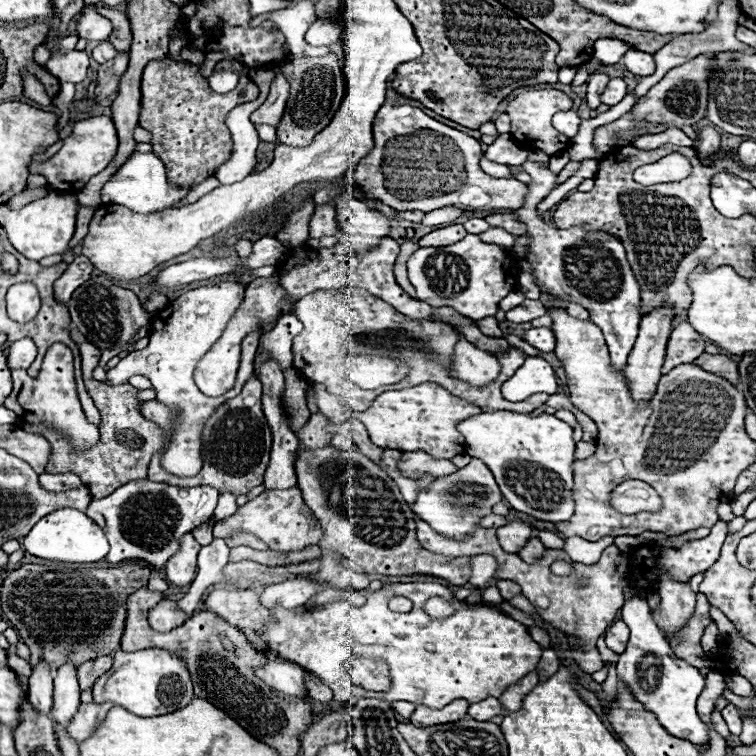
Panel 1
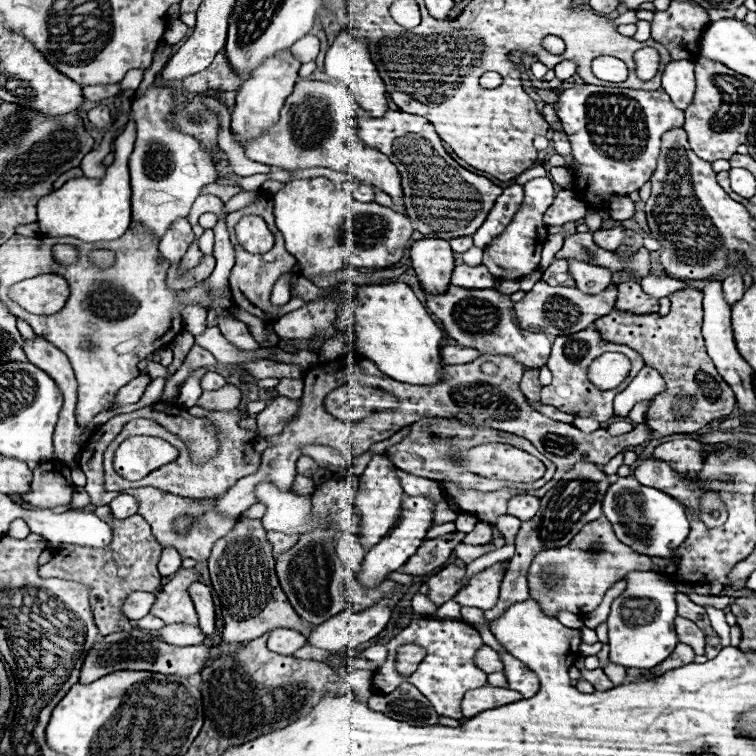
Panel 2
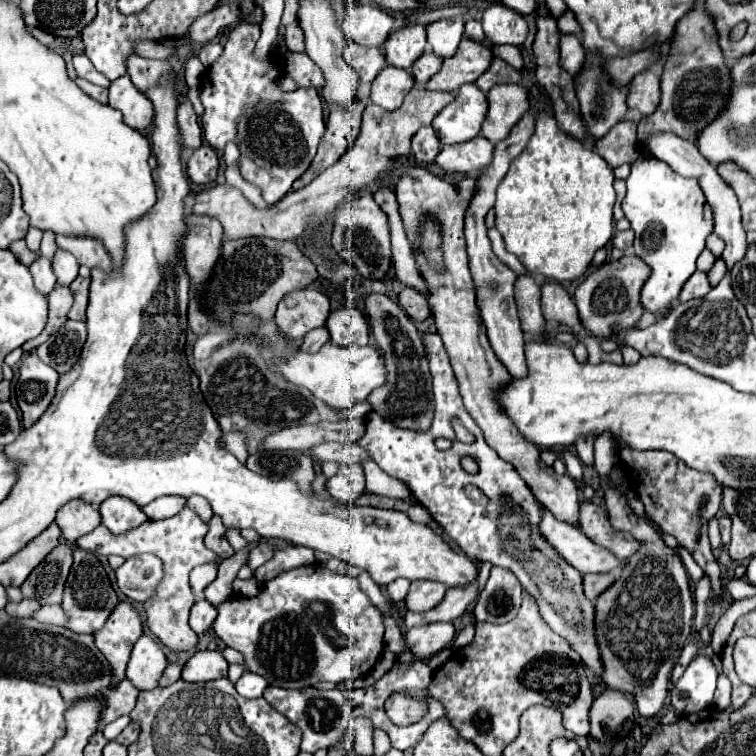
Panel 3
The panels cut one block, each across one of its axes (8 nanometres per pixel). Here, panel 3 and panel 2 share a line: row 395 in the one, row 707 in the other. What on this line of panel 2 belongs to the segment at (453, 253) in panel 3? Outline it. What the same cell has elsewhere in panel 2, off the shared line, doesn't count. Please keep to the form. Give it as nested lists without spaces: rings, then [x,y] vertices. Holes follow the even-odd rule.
[[[480,686],[468,690],[462,698],[462,714],[464,718],[472,718],[484,710],[492,710],[498,706],[512,704],[514,700],[522,700],[520,692],[508,688],[494,688],[494,686]]]

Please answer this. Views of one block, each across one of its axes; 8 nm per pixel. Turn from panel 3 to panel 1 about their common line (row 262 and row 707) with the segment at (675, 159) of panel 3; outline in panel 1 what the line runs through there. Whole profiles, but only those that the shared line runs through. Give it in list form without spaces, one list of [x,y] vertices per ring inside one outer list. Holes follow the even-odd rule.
[[[728,704],[728,706],[722,710],[722,716],[724,716],[724,720],[726,720],[726,724],[728,724],[730,732],[732,732],[734,736],[738,736],[738,734],[740,734],[740,730],[742,730],[742,718],[740,718],[740,714],[738,714],[736,706]]]

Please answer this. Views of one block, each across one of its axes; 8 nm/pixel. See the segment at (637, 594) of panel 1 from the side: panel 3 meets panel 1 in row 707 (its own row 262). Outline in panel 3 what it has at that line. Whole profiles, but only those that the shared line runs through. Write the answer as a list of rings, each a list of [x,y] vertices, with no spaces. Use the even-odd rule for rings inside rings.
[[[640,156],[632,164],[630,176],[626,178],[626,186],[628,186],[628,194],[622,200],[622,210],[634,230],[634,254],[650,266],[650,276],[642,286],[640,302],[644,310],[656,316],[656,320],[662,320],[664,316],[668,316],[668,310],[676,306],[684,282],[696,270],[696,258],[704,250],[706,236],[712,232],[712,210],[706,204],[706,198],[696,180],[680,178],[676,172],[672,172],[672,168],[666,162],[660,162],[658,158],[652,156]]]

